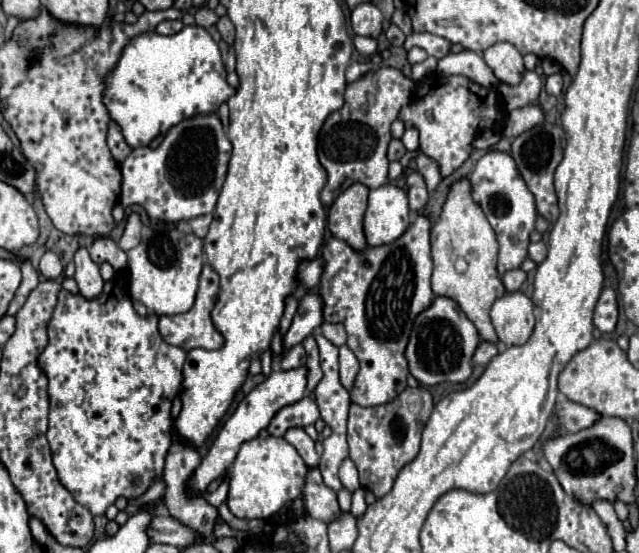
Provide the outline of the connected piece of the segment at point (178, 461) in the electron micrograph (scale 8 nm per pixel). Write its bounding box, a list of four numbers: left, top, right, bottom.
[163,429,219,537]

